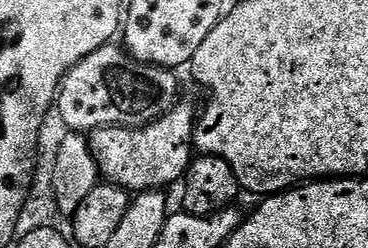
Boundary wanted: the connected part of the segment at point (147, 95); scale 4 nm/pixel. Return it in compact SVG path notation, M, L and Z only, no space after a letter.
M118 43L106 44L69 70L57 97L57 116L59 112L64 126L75 134L90 134L96 128L143 128L180 99L175 76L172 69L134 60Z

